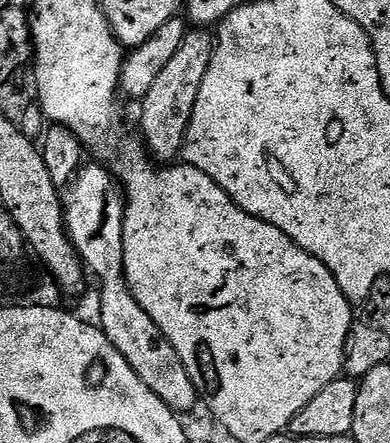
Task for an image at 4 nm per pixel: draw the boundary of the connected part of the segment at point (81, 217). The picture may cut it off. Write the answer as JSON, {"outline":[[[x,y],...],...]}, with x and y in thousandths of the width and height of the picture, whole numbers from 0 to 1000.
{"outline":[[[218,372],[174,413],[159,438],[159,463],[174,540],[182,542],[187,560],[213,587],[218,603],[233,616],[238,609],[256,625],[251,734],[282,767],[282,777],[292,777],[292,786],[303,786],[303,795],[313,795],[323,822],[333,822],[333,831],[344,831],[354,858],[364,858],[364,867],[374,867],[374,876],[385,876],[385,885],[395,885],[395,894],[413,898],[438,926],[451,928],[454,937],[474,939],[472,935],[487,932],[500,921],[503,907],[508,916],[503,871],[487,858],[456,795],[446,795],[436,767],[426,767],[426,758],[415,758],[405,731],[395,731],[395,722],[385,722],[385,713],[374,713],[374,695],[364,695],[354,686],[354,677],[344,677],[328,648],[328,634],[318,628],[318,449],[310,422],[269,377],[267,386],[256,375],[223,375]]]}

